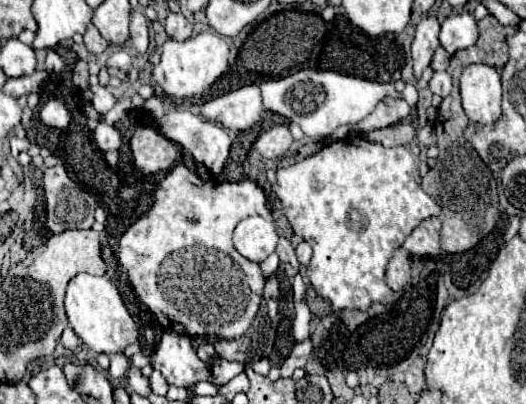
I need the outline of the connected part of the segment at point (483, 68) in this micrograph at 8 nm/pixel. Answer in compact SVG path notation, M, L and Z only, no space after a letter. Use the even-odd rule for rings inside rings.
M470 64L462 70L460 76L460 94L462 106L470 122L494 124L500 114L502 86L500 74L486 64Z

